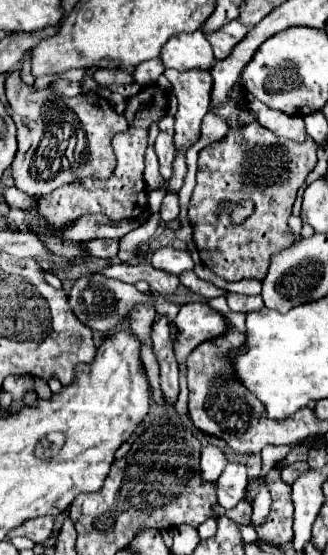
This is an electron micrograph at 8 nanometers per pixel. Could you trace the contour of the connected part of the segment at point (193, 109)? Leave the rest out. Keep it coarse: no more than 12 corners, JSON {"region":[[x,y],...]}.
{"region":[[208,69],[164,71],[178,99],[178,149],[170,191],[184,183],[184,155],[200,139],[210,111]]}

